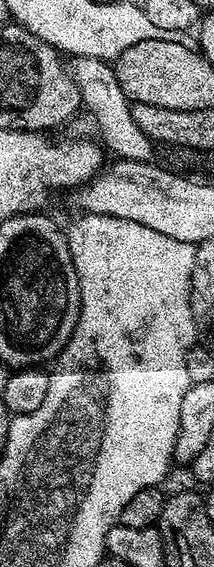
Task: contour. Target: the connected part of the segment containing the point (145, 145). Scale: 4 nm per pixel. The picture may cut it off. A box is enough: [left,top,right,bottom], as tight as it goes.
[70,56,153,161]

